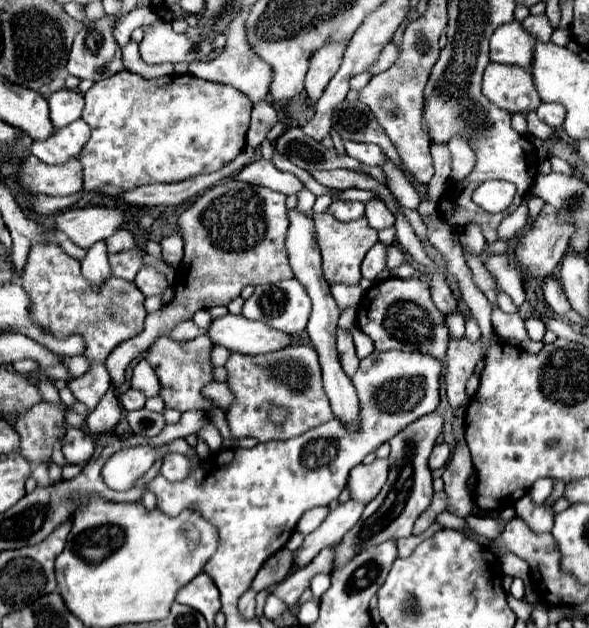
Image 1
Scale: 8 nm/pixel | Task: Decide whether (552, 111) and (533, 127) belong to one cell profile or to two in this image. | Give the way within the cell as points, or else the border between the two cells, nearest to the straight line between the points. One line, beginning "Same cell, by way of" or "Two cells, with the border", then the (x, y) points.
Two cells, with the border (536, 112), (537, 116), (544, 123), (547, 123), (549, 126), (558, 129)

